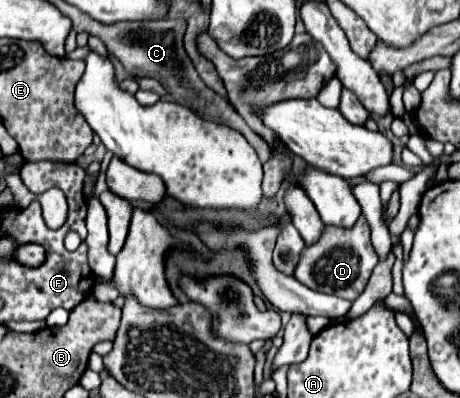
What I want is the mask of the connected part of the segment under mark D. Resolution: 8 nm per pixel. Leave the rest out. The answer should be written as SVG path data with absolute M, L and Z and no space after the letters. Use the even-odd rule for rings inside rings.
M361 217L361 221L357 221L353 229L337 229L327 225L321 241L313 247L305 247L305 257L301 257L301 265L297 265L295 279L313 291L355 301L363 293L377 263L379 259L369 239L369 225L365 217Z

